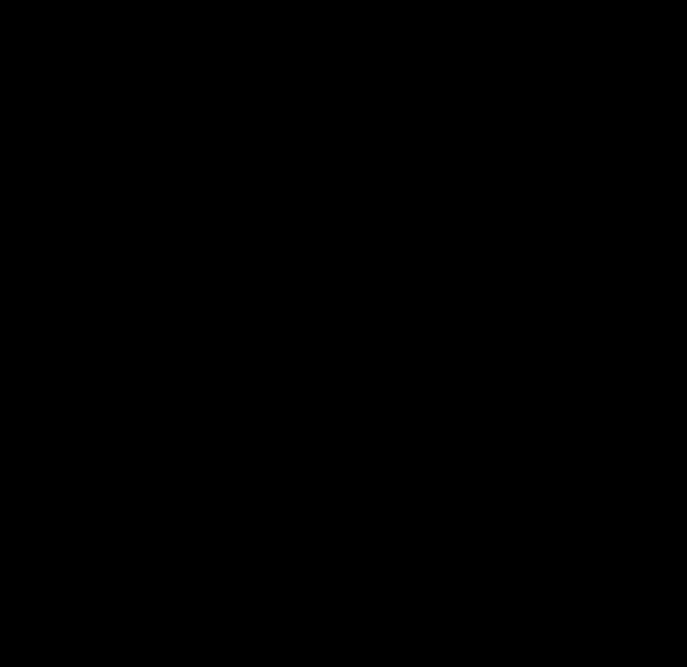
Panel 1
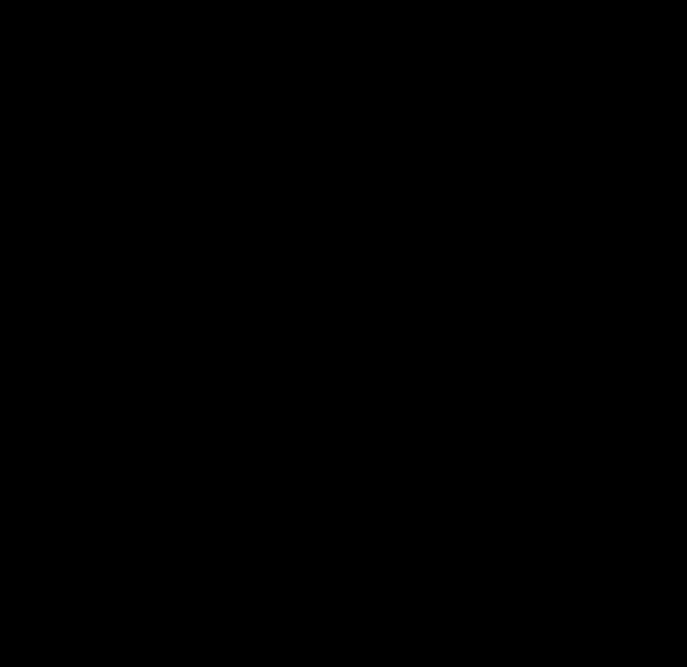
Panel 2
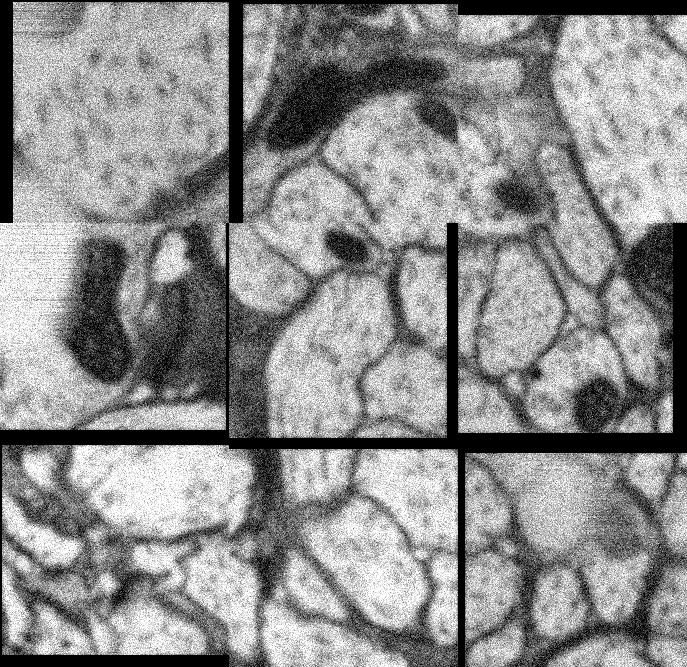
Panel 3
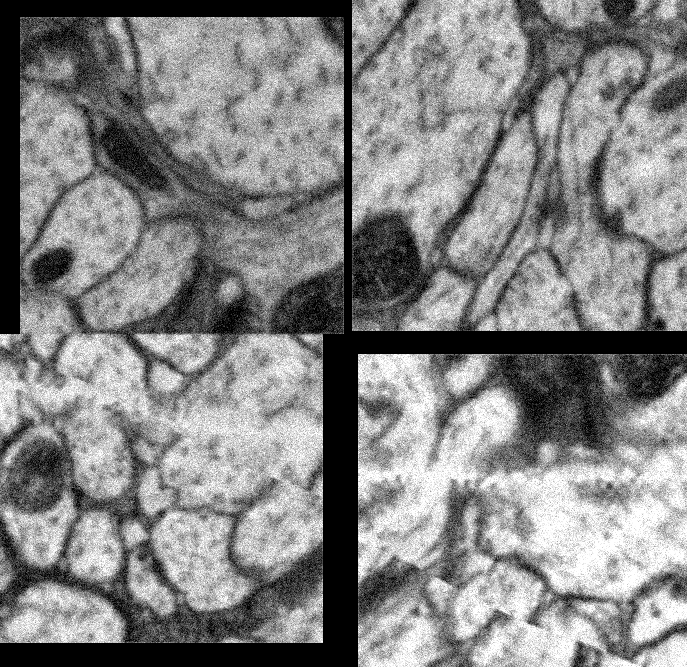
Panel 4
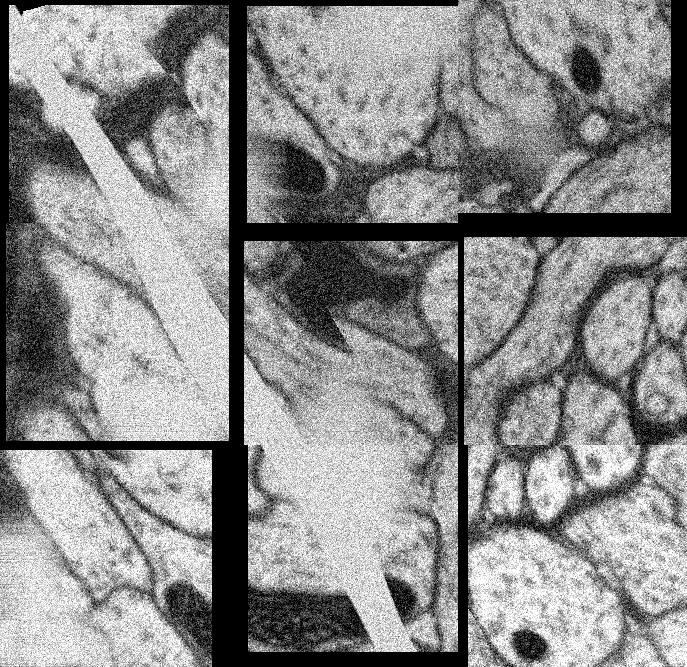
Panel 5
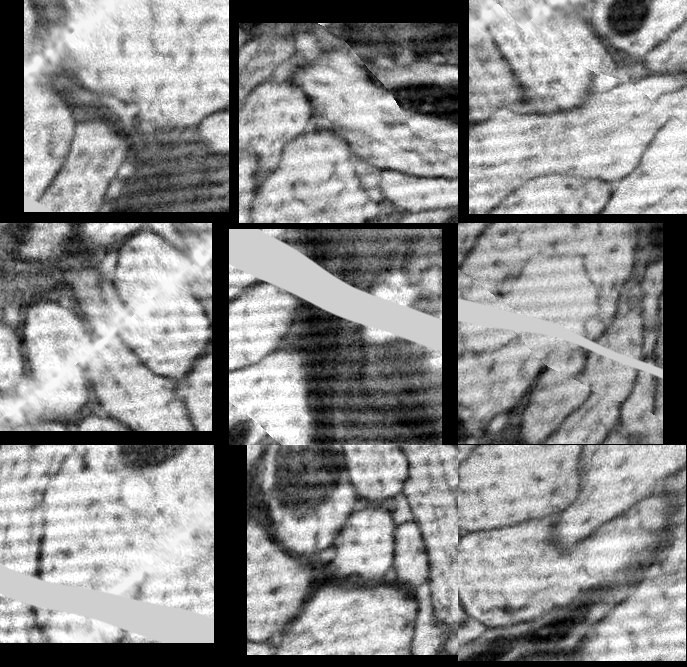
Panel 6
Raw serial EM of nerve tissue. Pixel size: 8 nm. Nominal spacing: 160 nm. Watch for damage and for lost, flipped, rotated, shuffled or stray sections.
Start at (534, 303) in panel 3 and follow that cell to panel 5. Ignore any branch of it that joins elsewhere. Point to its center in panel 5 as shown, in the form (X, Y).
(468, 294)

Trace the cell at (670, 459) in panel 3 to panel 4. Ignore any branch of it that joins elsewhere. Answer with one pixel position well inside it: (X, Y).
(0, 409)

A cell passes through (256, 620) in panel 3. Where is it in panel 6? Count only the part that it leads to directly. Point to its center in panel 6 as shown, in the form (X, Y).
(274, 112)

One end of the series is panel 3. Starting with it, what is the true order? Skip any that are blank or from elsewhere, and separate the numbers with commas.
3, 4, 6, 5

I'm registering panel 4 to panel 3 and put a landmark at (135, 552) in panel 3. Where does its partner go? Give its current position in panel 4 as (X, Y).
(571, 591)

